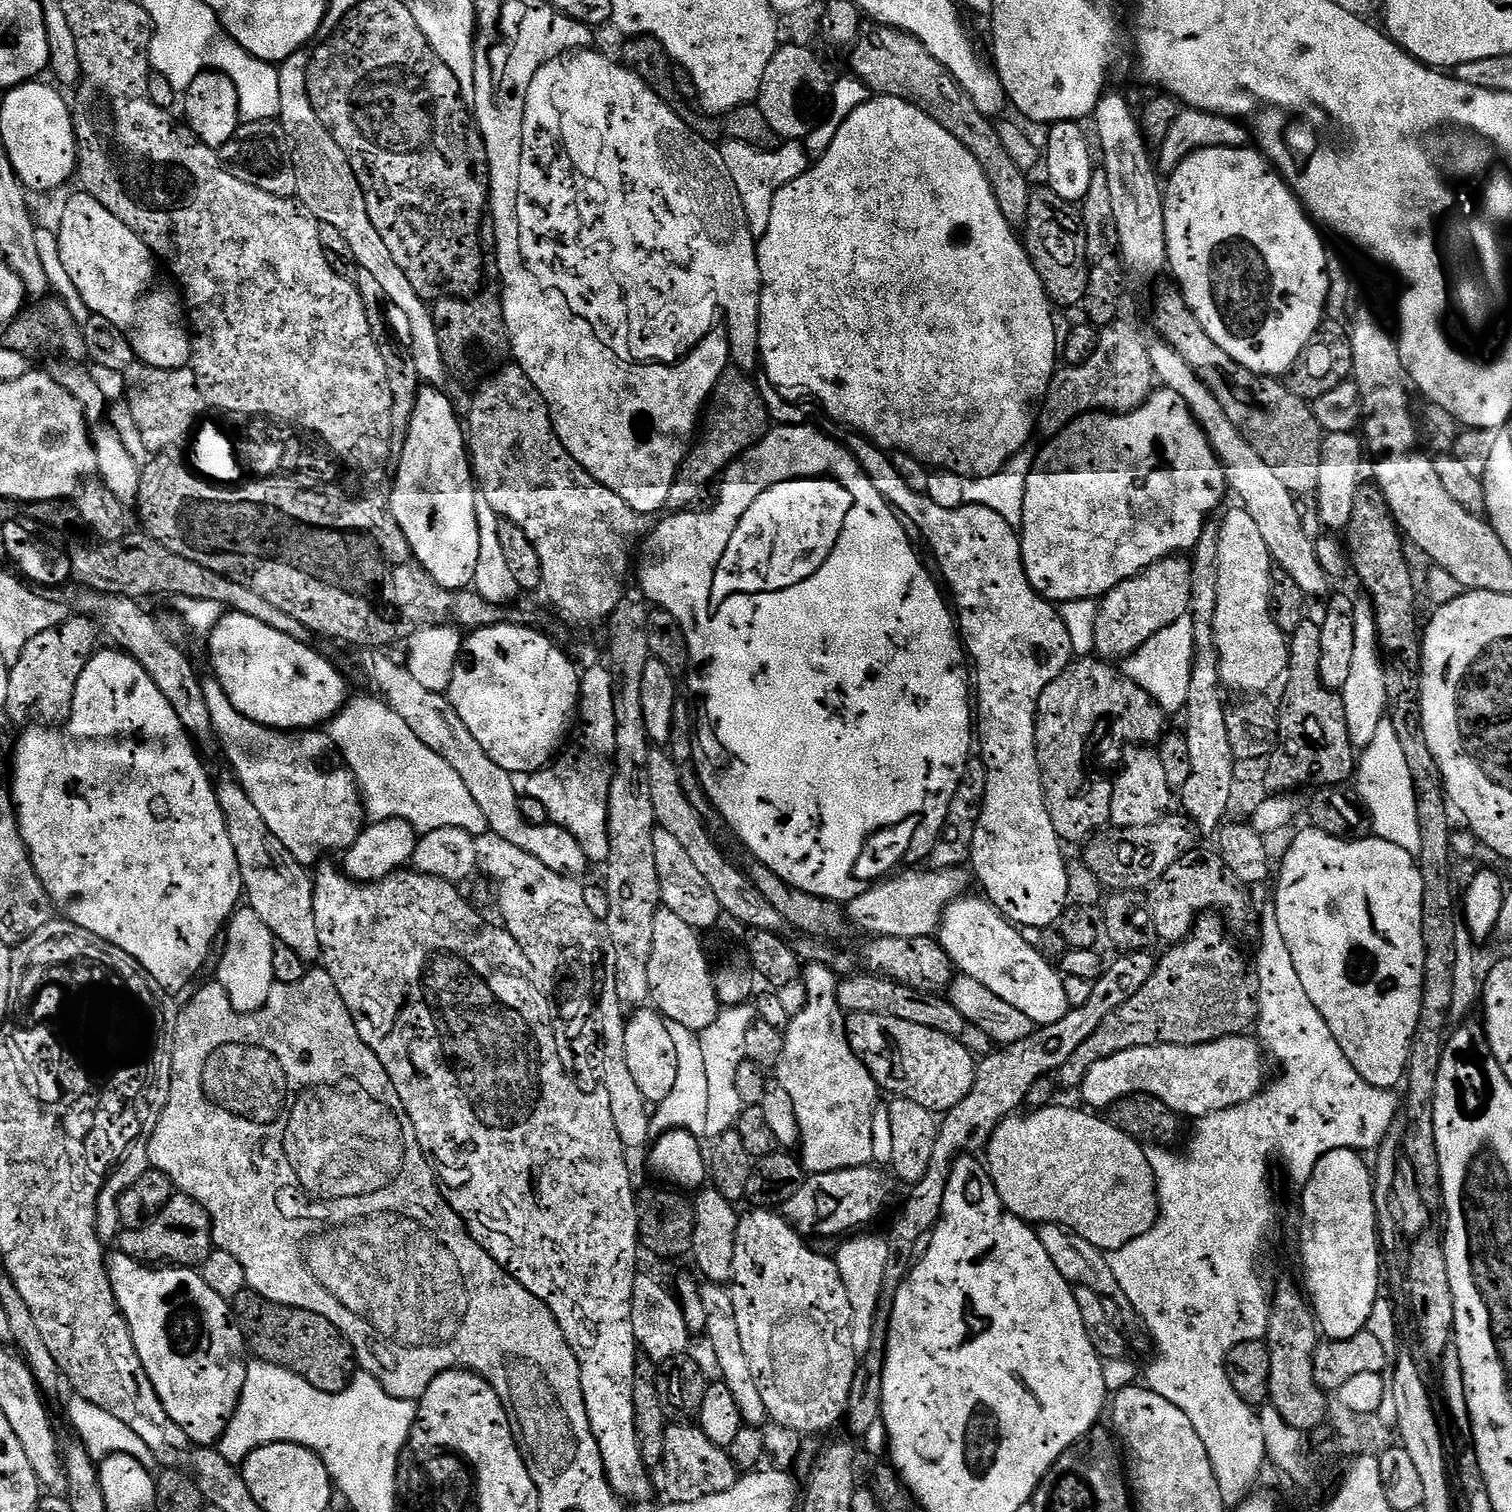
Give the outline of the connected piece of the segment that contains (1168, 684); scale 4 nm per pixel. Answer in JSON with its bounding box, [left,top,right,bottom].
[1122,616,1194,714]

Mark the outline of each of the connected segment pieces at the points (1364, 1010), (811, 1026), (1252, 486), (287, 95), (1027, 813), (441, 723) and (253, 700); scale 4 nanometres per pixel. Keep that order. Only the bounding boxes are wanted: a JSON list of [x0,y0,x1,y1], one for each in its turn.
[[1274,826,1424,1089],[774,964,882,1174],[1148,343,1330,597],[278,50,446,386],[846,434,1073,930],[363,650,590,878],[206,614,350,730]]

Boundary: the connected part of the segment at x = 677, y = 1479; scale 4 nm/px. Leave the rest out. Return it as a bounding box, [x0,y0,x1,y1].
[663,1422,738,1504]

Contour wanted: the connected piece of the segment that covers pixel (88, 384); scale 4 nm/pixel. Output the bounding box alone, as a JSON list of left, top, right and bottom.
[50,360,142,506]

